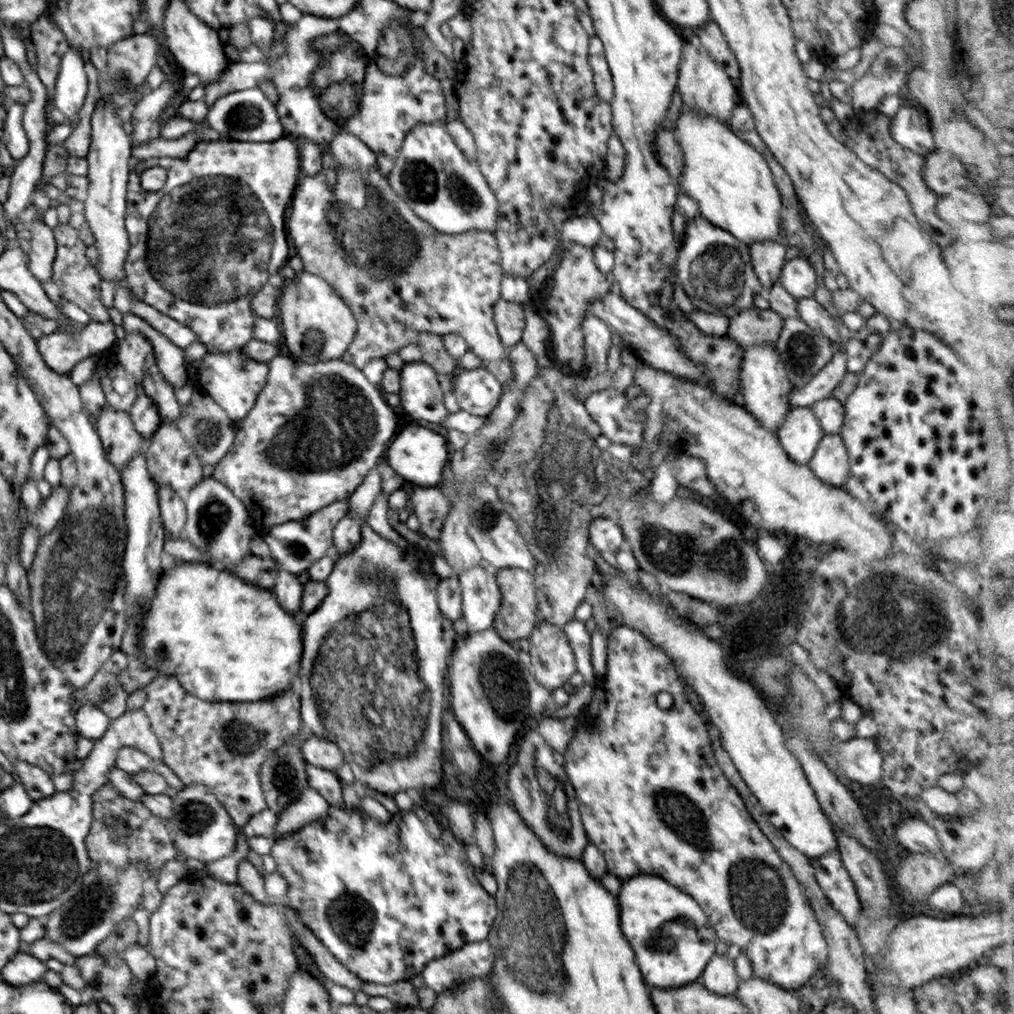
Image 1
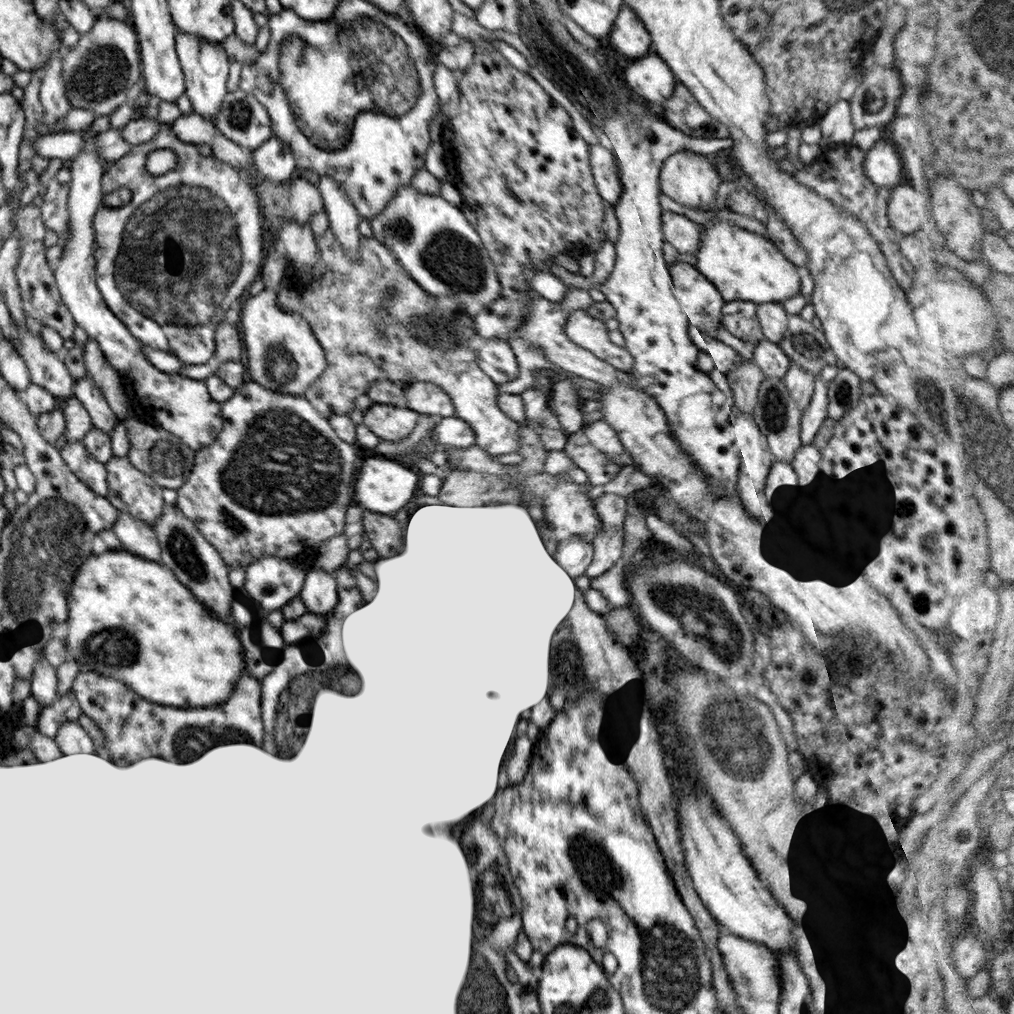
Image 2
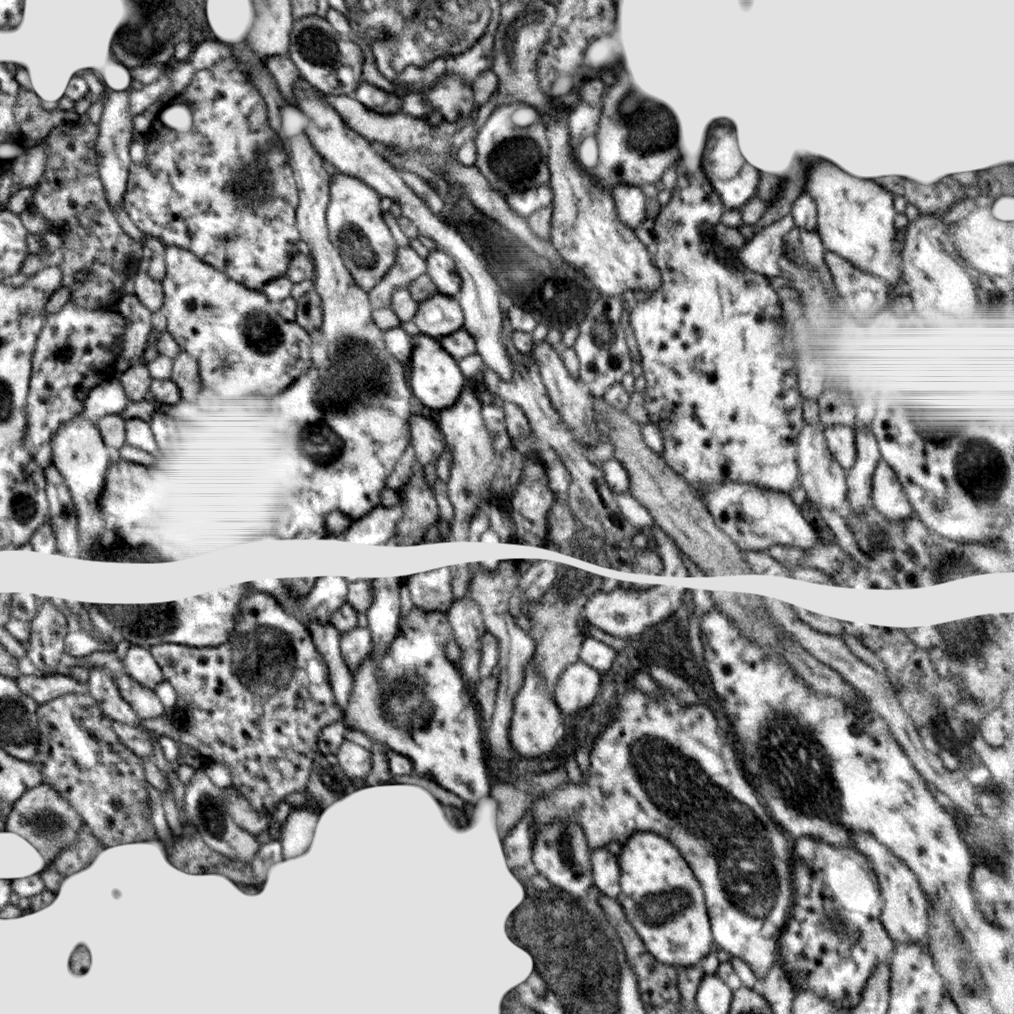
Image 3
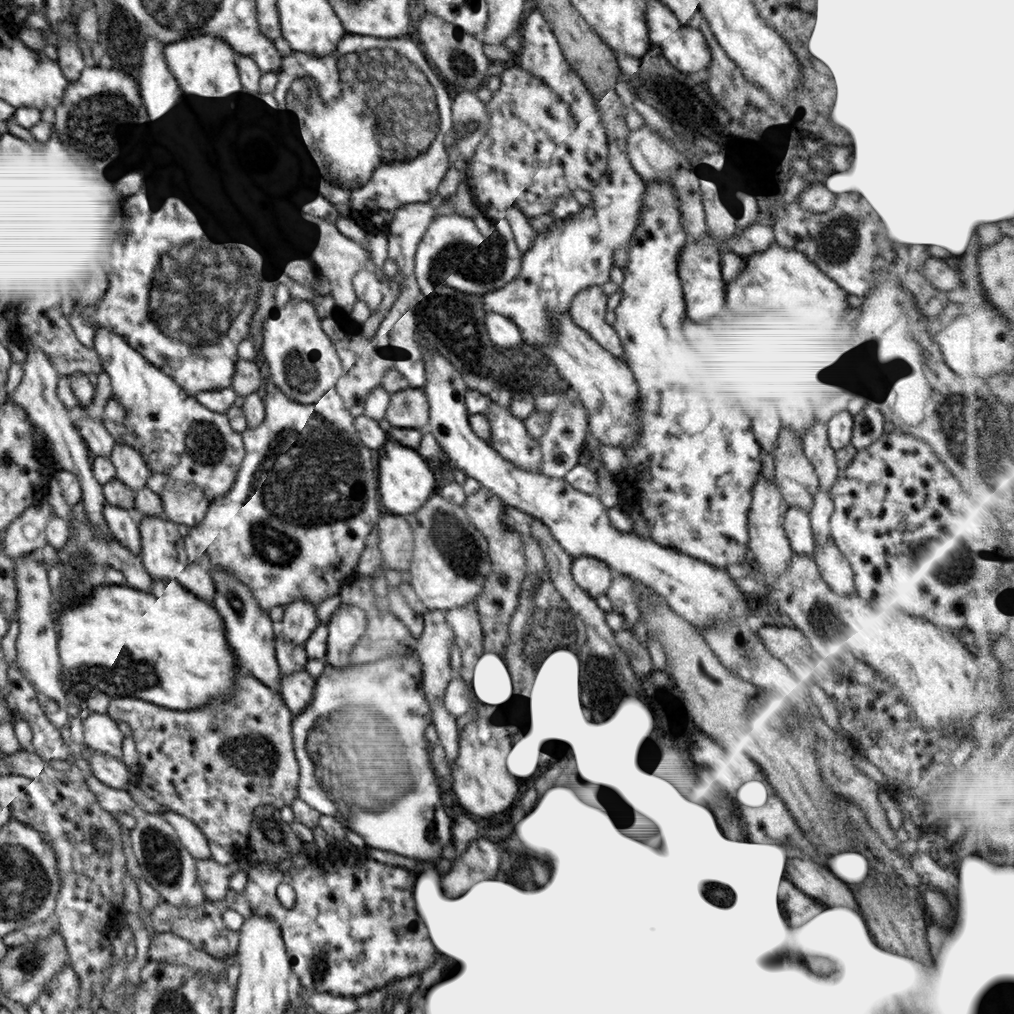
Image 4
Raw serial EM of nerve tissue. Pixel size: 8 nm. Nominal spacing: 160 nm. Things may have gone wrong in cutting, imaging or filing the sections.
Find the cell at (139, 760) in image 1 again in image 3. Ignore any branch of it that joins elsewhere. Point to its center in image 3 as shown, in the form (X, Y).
(141, 664)

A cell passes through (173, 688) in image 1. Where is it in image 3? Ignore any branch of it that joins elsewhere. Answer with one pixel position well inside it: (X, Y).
(257, 702)

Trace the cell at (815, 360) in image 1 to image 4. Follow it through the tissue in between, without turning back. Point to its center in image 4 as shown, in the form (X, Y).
(797, 481)

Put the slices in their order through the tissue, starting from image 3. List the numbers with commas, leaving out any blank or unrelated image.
3, 4, 2, 1

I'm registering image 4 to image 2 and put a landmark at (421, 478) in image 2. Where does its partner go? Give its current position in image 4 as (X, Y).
(443, 480)

